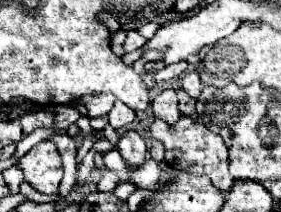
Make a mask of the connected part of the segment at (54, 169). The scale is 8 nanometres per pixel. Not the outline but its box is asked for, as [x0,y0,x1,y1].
[16,140,62,194]

